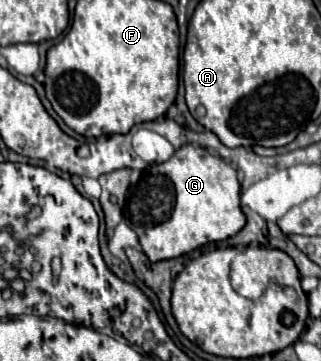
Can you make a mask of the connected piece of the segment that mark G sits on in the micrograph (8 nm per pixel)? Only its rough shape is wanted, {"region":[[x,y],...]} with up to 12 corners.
{"region":[[200,146],[148,166],[124,214],[150,262],[244,228],[238,174]]}

